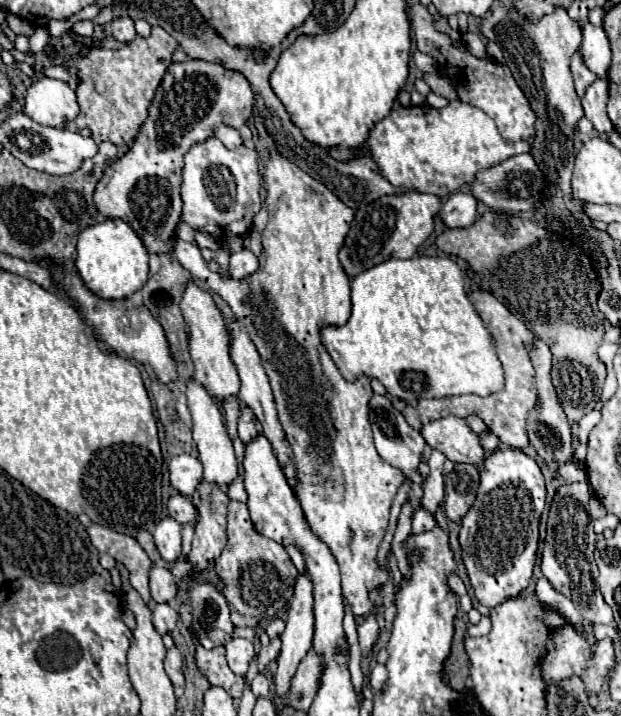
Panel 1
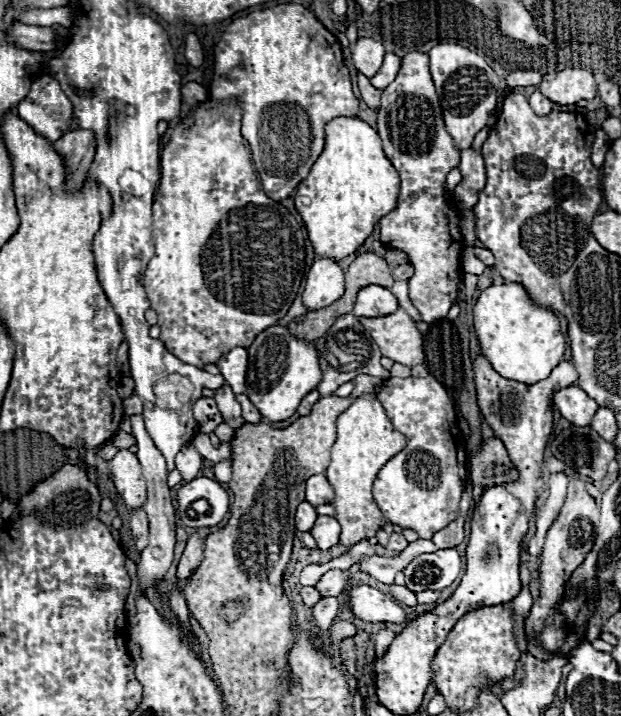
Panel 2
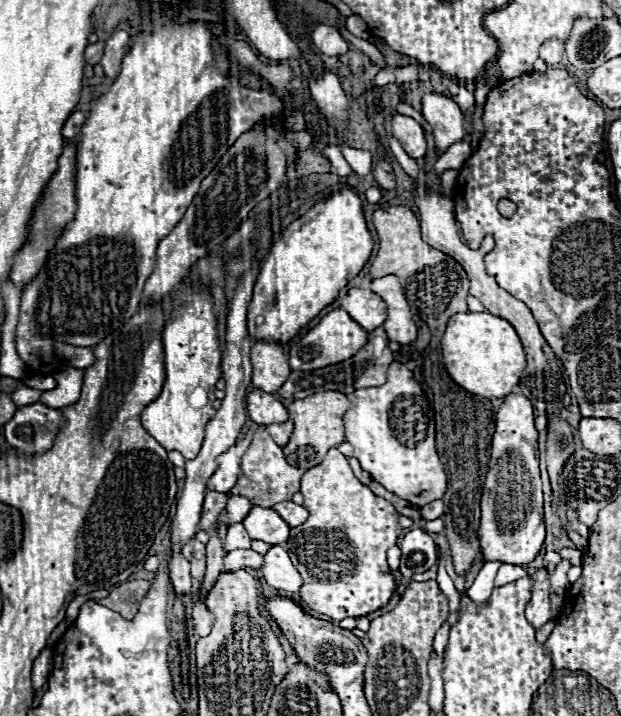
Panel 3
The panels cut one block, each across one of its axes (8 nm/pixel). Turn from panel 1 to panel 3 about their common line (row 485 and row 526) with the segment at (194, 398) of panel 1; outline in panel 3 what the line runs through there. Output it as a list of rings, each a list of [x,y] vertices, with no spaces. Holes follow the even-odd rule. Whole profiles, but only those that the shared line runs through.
[[[230,496],[226,508],[218,516],[218,528],[242,522],[244,516],[250,512],[250,508],[252,508],[252,504],[244,496]]]

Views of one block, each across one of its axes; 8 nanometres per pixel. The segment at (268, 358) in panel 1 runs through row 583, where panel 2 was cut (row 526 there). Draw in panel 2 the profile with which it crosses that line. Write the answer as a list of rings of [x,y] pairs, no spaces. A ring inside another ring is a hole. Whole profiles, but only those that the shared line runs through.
[[[364,394],[356,398],[352,406],[338,416],[336,428],[338,436],[332,446],[332,462],[326,468],[326,478],[334,488],[332,506],[336,510],[334,518],[342,526],[340,544],[354,546],[360,540],[376,536],[376,532],[388,524],[372,498],[372,484],[378,476],[378,470],[406,446],[406,438],[392,428],[376,394]]]

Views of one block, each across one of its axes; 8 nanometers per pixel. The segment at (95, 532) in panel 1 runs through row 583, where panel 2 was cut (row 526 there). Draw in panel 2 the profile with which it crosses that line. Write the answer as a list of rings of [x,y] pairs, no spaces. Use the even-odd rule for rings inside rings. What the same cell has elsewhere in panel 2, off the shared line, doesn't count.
[[[142,508],[130,512],[130,528],[132,528],[136,548],[142,552],[148,546],[148,518]]]

